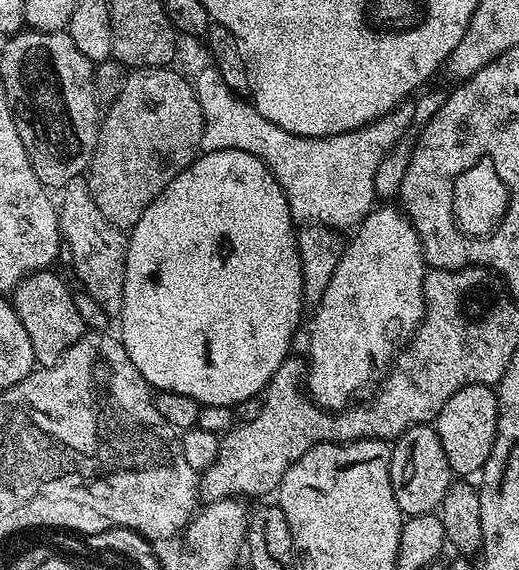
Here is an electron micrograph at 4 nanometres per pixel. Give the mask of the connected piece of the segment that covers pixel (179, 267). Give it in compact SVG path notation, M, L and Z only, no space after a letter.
M224 148L218 152L205 152L198 155L192 164L188 164L153 199L151 206L143 210L139 222L128 233L125 246L123 306L119 313L119 319L121 319L119 339L121 345L127 350L135 370L143 374L150 389L187 394L187 398L195 398L202 406L236 406L244 400L254 399L268 384L275 370L279 370L282 362L290 356L292 348L289 347L293 344L293 335L301 324L301 311L305 307L307 307L307 301L303 290L303 270L301 255L297 249L295 221L279 182L271 174L264 160L255 154L234 148Z

